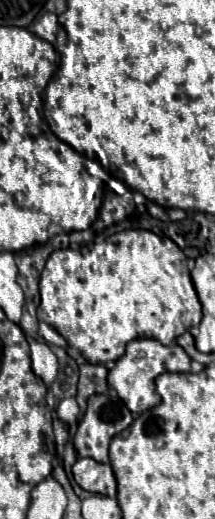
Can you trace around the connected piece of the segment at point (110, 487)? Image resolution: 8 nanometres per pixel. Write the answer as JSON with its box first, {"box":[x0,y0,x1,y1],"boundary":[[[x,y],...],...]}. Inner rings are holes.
{"box":[73,457,117,497],"boundary":[[[81,457],[73,465],[73,479],[85,491],[117,497],[117,481],[111,465],[93,461],[91,457]]]}

